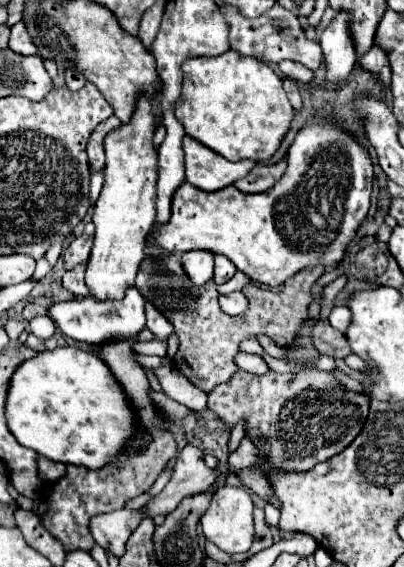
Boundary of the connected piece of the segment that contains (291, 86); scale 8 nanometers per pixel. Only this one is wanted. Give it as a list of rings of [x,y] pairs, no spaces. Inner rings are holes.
[[[285,78],[283,86],[285,86],[285,92],[287,92],[291,104],[295,106],[295,110],[301,110],[303,104],[301,104],[301,96],[299,96],[299,82],[293,78]]]

